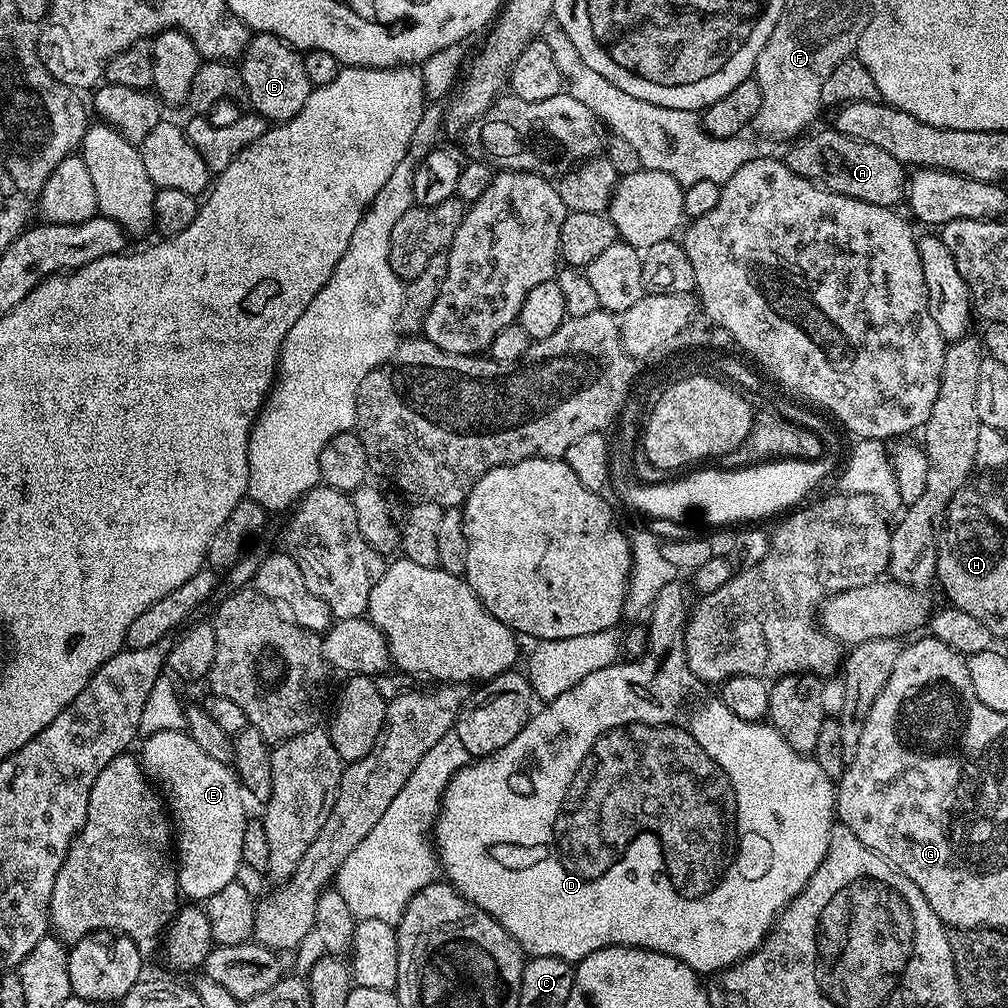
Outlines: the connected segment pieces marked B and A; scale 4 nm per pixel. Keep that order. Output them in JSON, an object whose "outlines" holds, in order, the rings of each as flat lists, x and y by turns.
{"outlines":[[[261,32,249,39,248,49,238,67,244,83,244,96,252,103,251,111,269,122,293,120,298,110,306,106,306,98,310,98,313,90,310,78,306,78,303,55,270,32]],[[832,126,821,132,811,132,793,139,787,145,788,154,785,154,784,161,795,173,808,180,815,180,832,192,858,198,859,201,870,202,871,205,889,208,903,201,907,191,907,169,896,158,886,154,886,150,870,142,850,138,837,132]]]}

